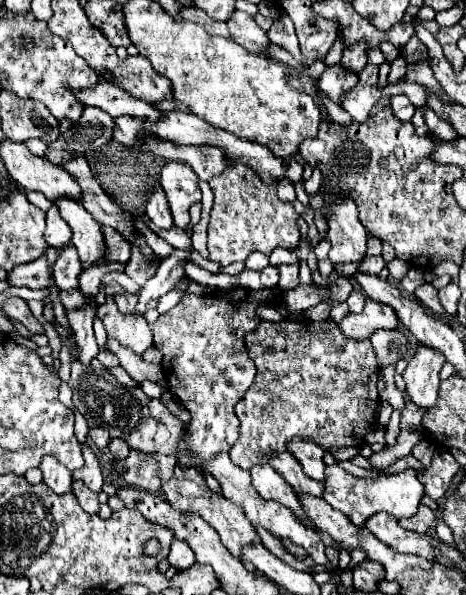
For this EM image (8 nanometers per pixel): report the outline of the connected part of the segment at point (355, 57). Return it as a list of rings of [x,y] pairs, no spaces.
[[[359,42],[355,46],[351,44],[351,48],[345,48],[343,58],[341,58],[343,66],[351,68],[355,72],[361,72],[363,66],[367,64],[367,48],[369,48],[369,44],[363,44],[363,42]]]

